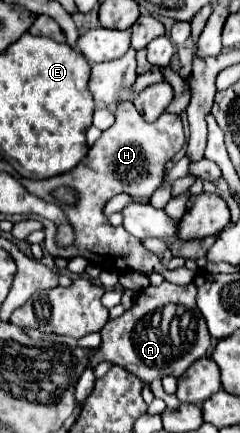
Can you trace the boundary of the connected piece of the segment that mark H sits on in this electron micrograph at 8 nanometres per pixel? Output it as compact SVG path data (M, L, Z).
M128 101L116 109L116 123L102 133L102 137L90 147L86 159L76 169L50 177L50 179L38 179L38 181L20 177L24 187L32 195L36 195L44 201L56 201L52 197L52 191L58 187L70 187L78 195L74 205L58 203L64 209L64 213L68 215L68 221L72 221L74 229L76 229L76 243L70 249L60 249L56 241L56 225L49 220L42 219L45 251L52 257L67 260L70 257L84 257L90 263L96 263L104 269L124 271L124 269L132 267L132 271L140 271L144 275L160 273L170 283L178 283L178 285L192 283L192 279L196 275L194 271L190 271L186 267L178 267L174 271L166 269L162 265L160 257L150 253L142 245L140 239L131 237L123 227L111 226L103 214L106 201L118 193L128 193L134 197L150 197L164 179L166 163L182 149L182 145L184 145L184 129L182 129L182 121L178 115L162 113L162 117L158 117L154 123L146 123L142 119L142 115L136 111L136 107Z

